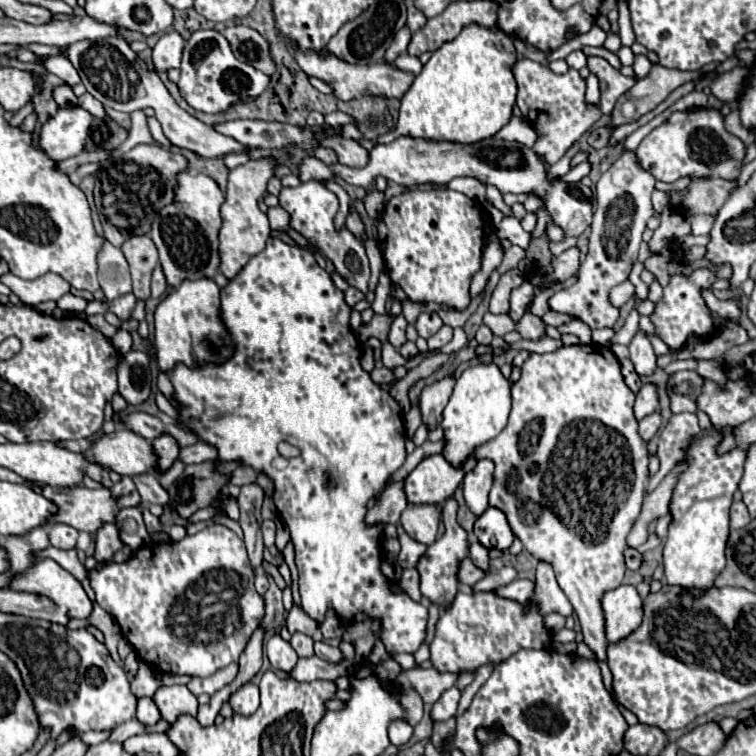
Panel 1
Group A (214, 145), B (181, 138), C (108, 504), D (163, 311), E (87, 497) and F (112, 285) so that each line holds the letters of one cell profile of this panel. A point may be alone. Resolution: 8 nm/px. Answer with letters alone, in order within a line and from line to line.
A B
C E
D
F

